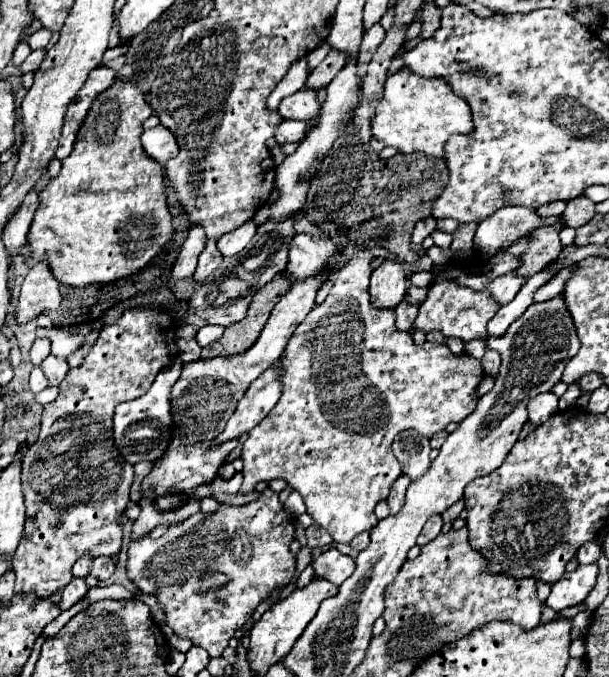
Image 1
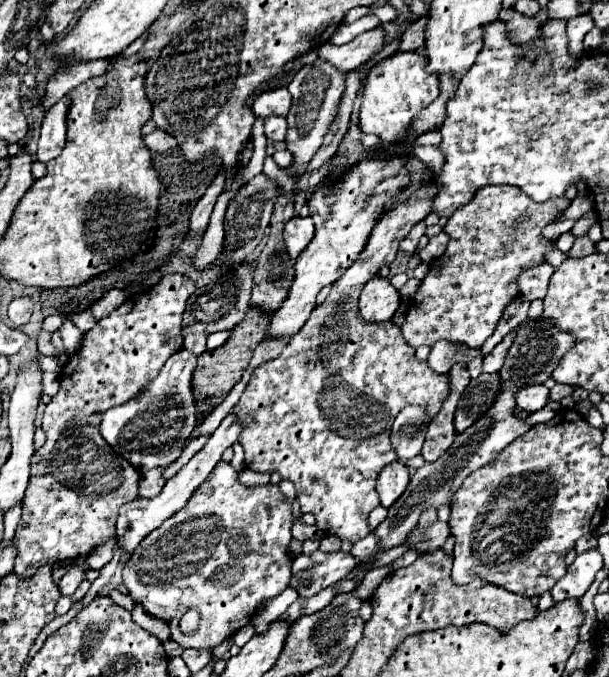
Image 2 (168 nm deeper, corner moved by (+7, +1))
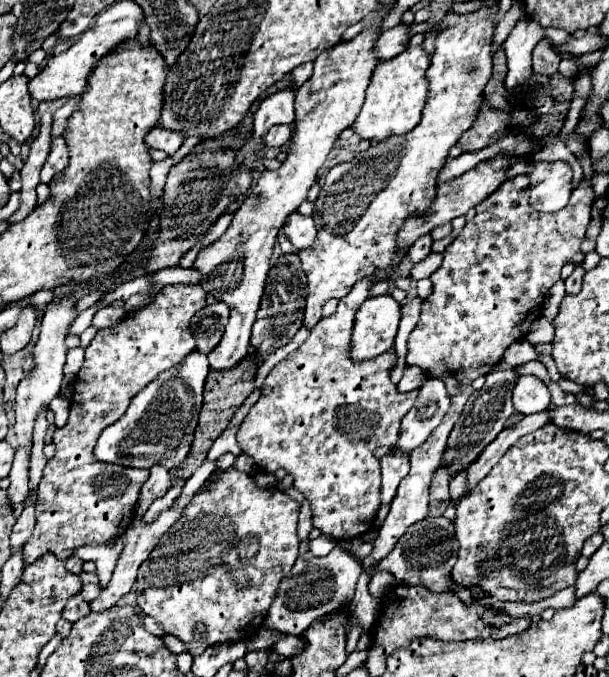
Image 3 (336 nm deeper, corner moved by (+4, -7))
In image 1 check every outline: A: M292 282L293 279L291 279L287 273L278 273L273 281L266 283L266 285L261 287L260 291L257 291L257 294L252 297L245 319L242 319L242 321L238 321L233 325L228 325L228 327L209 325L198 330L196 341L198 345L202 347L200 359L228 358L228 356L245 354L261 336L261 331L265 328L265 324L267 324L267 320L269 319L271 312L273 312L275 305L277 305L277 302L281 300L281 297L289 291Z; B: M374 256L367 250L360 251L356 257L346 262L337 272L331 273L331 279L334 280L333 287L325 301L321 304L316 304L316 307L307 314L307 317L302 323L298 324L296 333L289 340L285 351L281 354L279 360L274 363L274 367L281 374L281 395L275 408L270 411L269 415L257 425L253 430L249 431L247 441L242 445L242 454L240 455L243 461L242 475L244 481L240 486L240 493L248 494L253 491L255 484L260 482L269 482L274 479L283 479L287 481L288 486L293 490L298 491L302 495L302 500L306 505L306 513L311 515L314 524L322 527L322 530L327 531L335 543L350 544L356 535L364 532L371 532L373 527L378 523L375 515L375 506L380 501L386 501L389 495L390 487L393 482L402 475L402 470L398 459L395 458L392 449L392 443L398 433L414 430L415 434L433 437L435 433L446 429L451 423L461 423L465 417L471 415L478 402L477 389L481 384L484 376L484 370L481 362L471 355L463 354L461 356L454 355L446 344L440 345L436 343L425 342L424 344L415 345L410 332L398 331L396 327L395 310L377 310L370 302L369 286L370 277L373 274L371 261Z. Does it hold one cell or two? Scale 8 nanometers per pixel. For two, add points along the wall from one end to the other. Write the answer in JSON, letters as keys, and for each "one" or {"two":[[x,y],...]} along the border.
{"A":{"two":[[224,327],[223,334],[218,339],[202,348]]},"B":"one"}

